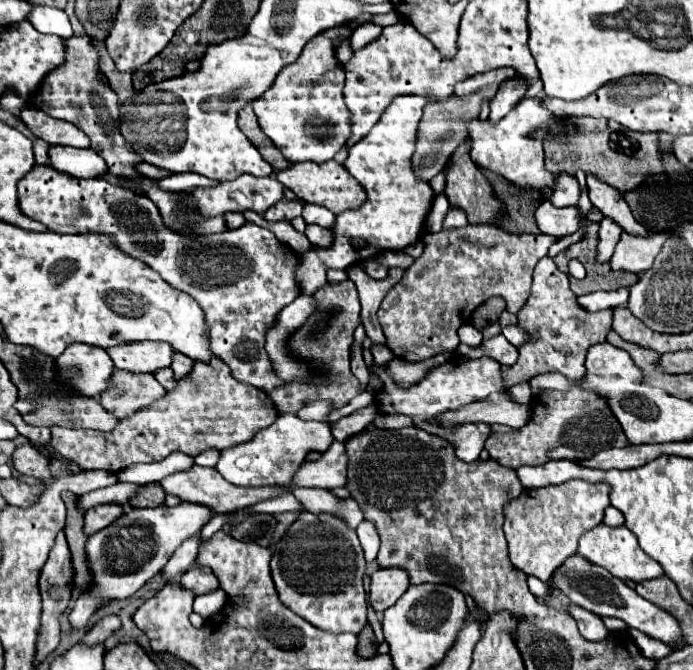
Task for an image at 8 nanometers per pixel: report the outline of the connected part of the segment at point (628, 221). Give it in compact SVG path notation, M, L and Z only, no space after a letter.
M586 174L586 186L588 186L588 196L590 202L606 216L612 218L616 224L620 224L626 232L632 234L648 234L646 228L642 228L642 224L636 222L636 218L632 216L632 210L628 208L622 192L610 188L610 184L598 180L594 174Z

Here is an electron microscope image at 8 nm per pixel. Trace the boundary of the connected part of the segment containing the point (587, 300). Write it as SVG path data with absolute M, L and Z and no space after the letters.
M628 288L612 290L612 292L592 292L578 296L578 304L586 308L588 312L598 312L598 310L608 310L608 308L618 308L628 304Z

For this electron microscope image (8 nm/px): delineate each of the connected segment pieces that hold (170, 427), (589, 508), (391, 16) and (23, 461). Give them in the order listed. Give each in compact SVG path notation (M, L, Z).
M214 358L210 364L196 362L190 376L182 378L172 392L156 400L150 408L120 420L112 432L54 426L48 450L76 462L82 470L106 470L116 474L138 462L164 460L172 452L198 456L210 448L224 450L248 442L258 430L270 426L276 416L278 410L266 392L238 382L230 374L230 368L220 358Z
M570 480L558 486L546 486L538 490L524 490L516 500L506 504L506 522L504 522L504 534L508 540L508 550L510 550L510 560L516 568L522 568L528 576L536 576L542 582L548 582L554 568L566 560L566 556L576 554L578 550L578 540L584 532L592 530L602 522L604 508L610 506L610 486L606 482L586 482L586 480Z
M391 11L388 14L373 16L371 23L386 27L397 23L400 20L399 14L396 11Z
M22 444L14 450L14 456L12 456L12 462L14 462L14 468L24 474L24 476L34 476L34 478L52 478L50 474L50 460L40 454L32 444Z

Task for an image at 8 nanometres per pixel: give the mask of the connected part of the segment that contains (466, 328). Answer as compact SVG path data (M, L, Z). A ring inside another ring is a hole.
M462 324L458 328L458 336L460 336L460 342L468 346L478 346L482 342L482 332L476 330L472 324Z

